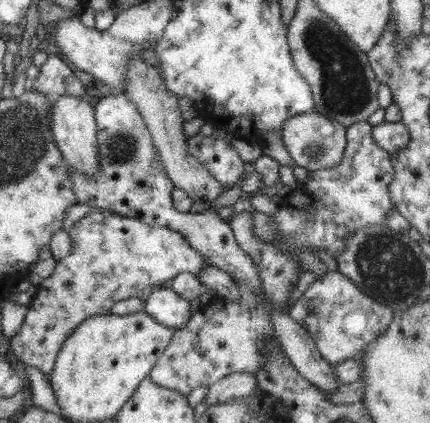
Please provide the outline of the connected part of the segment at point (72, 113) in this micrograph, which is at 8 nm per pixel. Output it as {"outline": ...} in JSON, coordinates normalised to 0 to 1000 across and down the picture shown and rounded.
{"outline":[[[160,225],[126,234],[112,265],[116,274],[116,312],[133,350],[142,357],[149,383],[184,407],[219,418],[233,409],[233,374],[226,345],[226,296],[219,277],[219,253],[207,236]]]}

